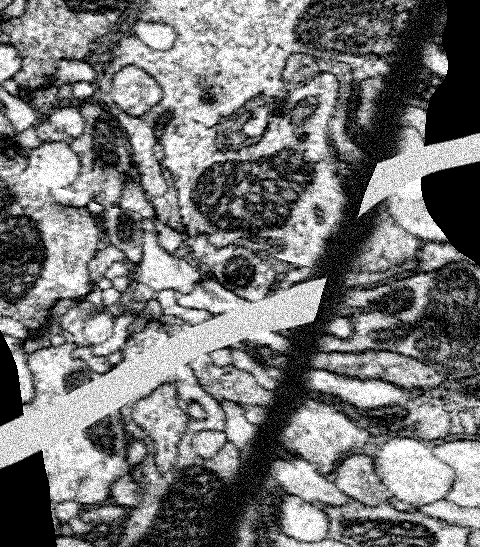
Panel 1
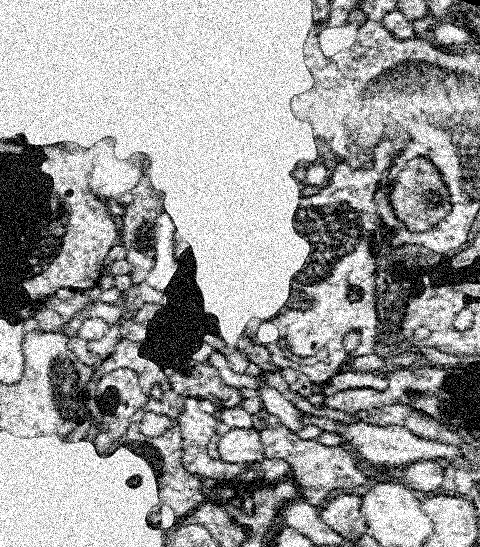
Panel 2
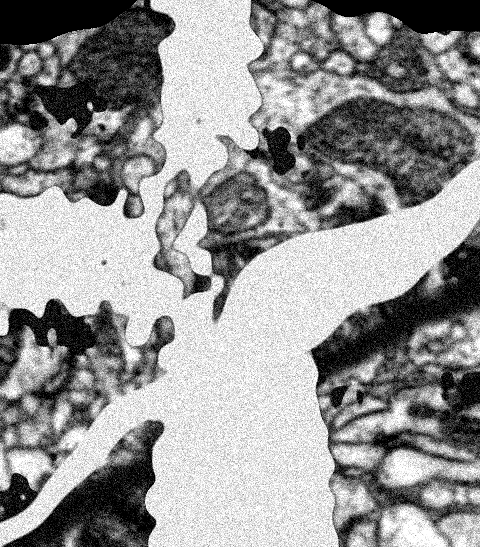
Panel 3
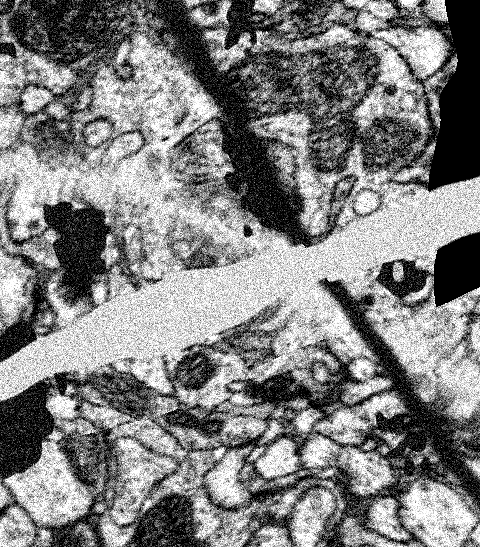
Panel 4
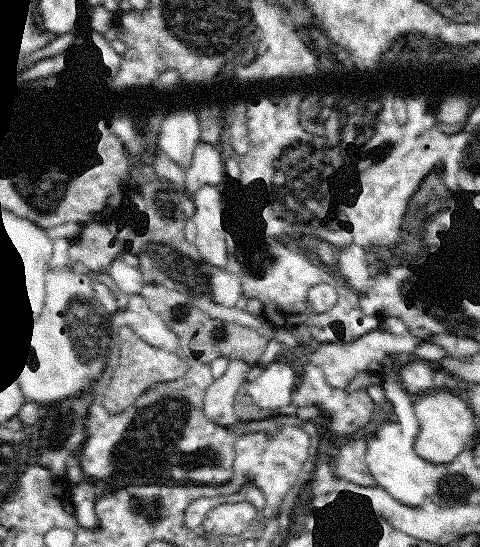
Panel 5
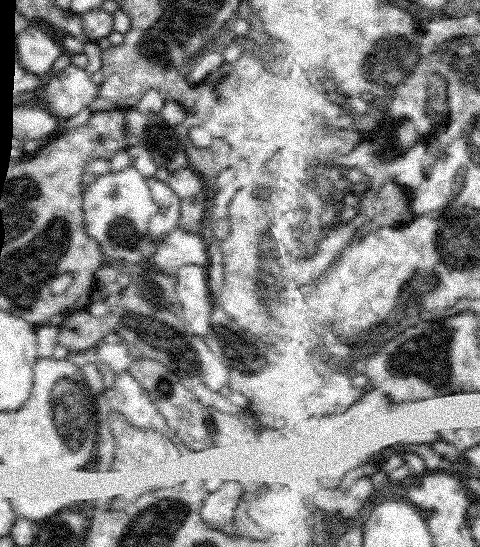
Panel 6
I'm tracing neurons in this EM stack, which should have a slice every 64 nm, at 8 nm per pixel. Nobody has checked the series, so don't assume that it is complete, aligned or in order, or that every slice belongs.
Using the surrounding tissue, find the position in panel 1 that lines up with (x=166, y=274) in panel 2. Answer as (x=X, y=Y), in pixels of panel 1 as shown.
(x=158, y=265)

